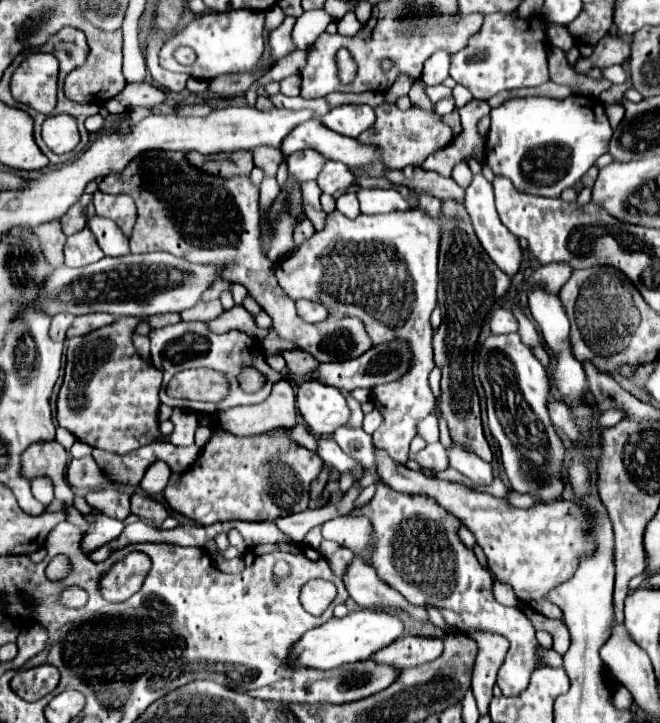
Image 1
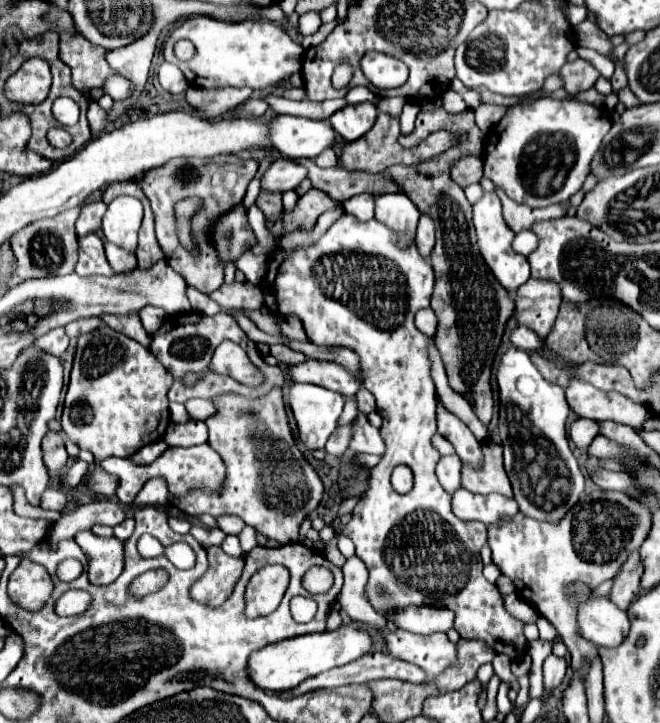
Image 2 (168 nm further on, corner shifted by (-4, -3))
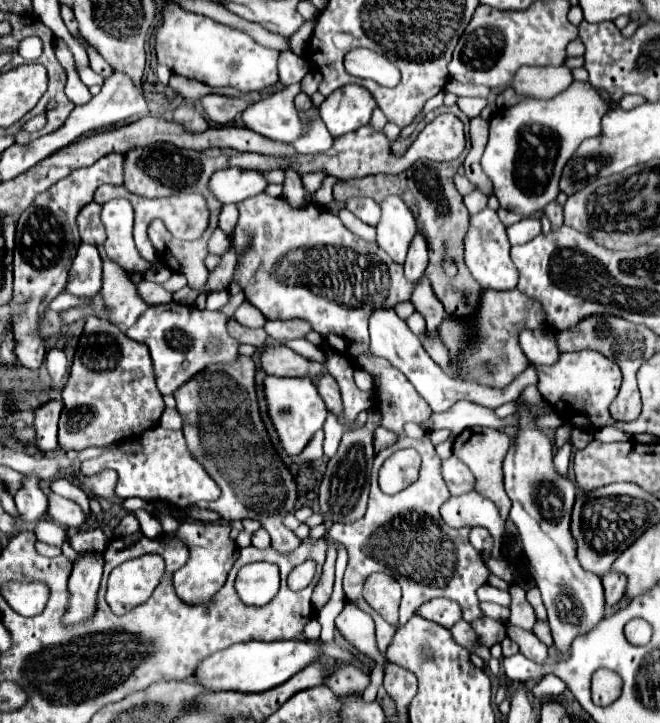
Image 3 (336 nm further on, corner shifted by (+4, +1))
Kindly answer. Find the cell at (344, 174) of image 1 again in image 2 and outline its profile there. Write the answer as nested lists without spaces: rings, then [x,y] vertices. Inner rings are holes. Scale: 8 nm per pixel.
[[[327,150],[327,152],[321,152],[317,158],[315,158],[315,164],[319,168],[335,168],[337,166],[337,154],[333,150]]]

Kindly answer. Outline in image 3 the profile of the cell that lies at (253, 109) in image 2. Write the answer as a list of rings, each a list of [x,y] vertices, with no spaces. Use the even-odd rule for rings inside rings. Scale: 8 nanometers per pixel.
[[[209,94],[201,106],[207,114],[211,114],[211,122],[215,124],[229,124],[237,118],[237,114],[243,112],[243,108],[247,108],[247,104],[251,104],[253,98],[251,94],[245,98],[229,98],[229,96],[219,96],[219,94]]]

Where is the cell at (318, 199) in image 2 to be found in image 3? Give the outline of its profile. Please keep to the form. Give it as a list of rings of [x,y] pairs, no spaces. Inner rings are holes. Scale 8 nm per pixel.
[[[285,170],[285,182],[283,182],[283,198],[291,204],[291,206],[303,206],[309,202],[309,194],[305,192],[303,184],[301,184],[301,176],[297,172],[287,172]]]

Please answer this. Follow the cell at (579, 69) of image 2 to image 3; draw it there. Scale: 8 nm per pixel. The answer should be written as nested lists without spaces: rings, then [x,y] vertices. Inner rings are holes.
[[[523,66],[515,72],[513,90],[525,98],[547,100],[547,98],[553,98],[559,92],[563,92],[571,82],[573,82],[573,76],[567,66],[557,66],[557,68]]]

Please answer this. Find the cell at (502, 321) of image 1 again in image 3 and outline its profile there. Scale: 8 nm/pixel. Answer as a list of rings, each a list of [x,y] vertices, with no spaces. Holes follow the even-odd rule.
[[[523,330],[519,336],[521,350],[531,364],[555,364],[559,360],[559,348],[553,332],[547,330]]]

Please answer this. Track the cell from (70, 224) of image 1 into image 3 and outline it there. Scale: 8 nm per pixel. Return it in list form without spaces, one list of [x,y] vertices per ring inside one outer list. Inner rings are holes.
[[[89,202],[77,218],[79,224],[79,232],[81,232],[81,240],[93,246],[103,246],[105,242],[105,226],[99,218],[101,214],[101,206],[97,202]]]

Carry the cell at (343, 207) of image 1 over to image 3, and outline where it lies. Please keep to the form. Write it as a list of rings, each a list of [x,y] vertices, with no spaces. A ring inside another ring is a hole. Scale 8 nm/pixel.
[[[353,198],[353,200],[347,200],[347,210],[351,210],[357,218],[361,218],[363,222],[367,224],[377,224],[379,218],[381,218],[381,208],[375,200],[371,198]]]

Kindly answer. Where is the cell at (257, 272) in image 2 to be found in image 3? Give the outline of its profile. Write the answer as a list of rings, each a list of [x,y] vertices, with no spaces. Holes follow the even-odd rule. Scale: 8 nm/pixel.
[[[229,204],[229,206],[223,206],[221,208],[221,214],[219,214],[219,228],[229,236],[233,238],[233,226],[237,222],[237,212],[235,212],[235,204]]]

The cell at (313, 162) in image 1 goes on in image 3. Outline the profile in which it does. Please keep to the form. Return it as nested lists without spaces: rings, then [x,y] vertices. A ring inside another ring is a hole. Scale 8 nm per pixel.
[[[227,168],[217,170],[209,180],[209,192],[221,204],[237,204],[245,198],[251,198],[263,192],[267,180],[257,170],[243,170],[243,168]]]

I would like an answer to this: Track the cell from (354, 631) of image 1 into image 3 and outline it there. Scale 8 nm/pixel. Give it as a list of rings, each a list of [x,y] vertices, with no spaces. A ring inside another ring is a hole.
[[[275,640],[275,642],[241,642],[233,644],[225,650],[219,650],[205,658],[193,674],[193,680],[197,686],[209,692],[265,692],[271,690],[283,682],[287,682],[295,672],[303,670],[311,662],[317,662],[323,656],[323,652],[305,640]]]

